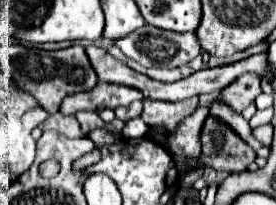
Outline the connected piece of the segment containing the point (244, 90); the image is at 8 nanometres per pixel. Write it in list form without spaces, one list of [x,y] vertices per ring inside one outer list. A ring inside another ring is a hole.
[[[242,74],[240,78],[236,78],[230,86],[226,86],[222,90],[222,98],[234,108],[234,110],[244,110],[252,100],[256,100],[256,96],[260,94],[260,76],[258,74]]]

